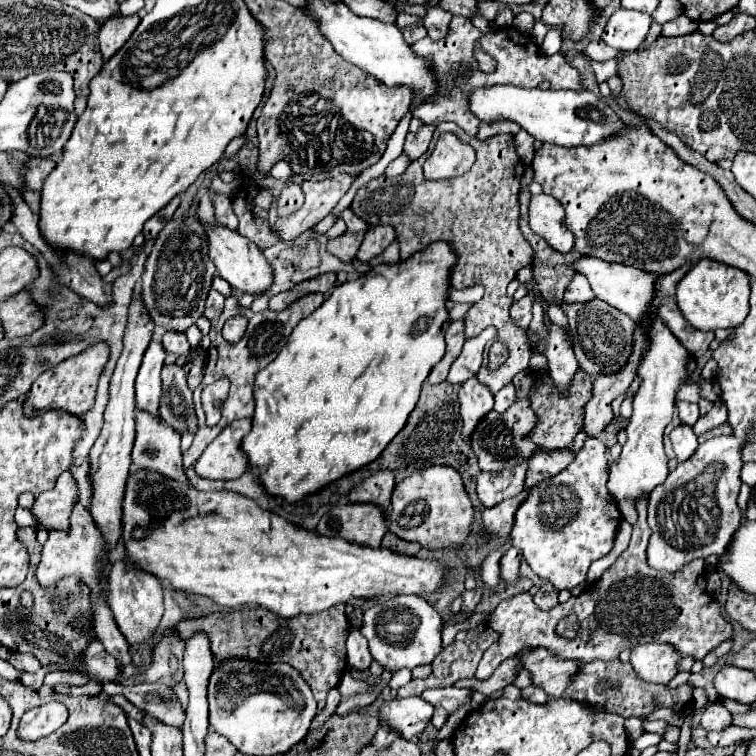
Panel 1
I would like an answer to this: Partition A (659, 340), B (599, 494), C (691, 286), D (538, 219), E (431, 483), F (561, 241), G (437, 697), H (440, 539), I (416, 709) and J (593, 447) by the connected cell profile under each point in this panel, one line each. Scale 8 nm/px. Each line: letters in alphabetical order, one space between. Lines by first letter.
A
B J
C
D F
E H
G
I

